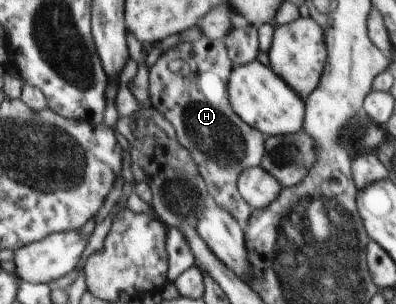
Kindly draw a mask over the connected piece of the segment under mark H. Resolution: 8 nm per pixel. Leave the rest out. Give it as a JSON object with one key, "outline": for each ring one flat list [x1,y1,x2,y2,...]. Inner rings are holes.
{"outline":[[200,37,193,41,180,41,165,50,154,64,147,69,147,94,150,106,154,107,175,130,177,141,190,153,199,175,205,182,207,193,215,206,228,211,243,228,250,220,252,208,243,199,238,189,239,174,248,167,258,167,266,155,266,137,240,119,231,109,228,100,228,80,230,78,229,54,226,54,222,39]]}

